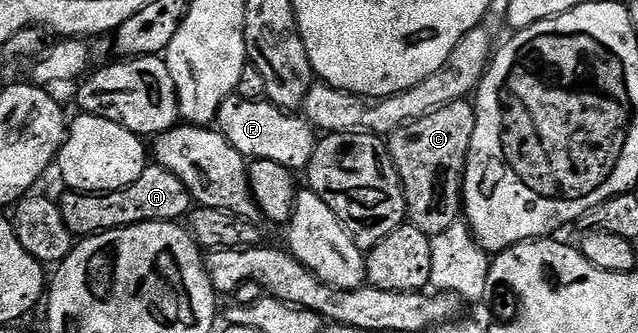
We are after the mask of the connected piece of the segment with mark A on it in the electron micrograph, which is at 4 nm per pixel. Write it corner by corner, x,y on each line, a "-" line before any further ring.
147,165
146,170
128,188
113,190
111,194
63,193
58,207
64,216
64,224
76,236
103,234
109,230
122,230
125,226
135,226
141,222
178,222
185,219
192,209
192,199
188,188
172,176
164,167

